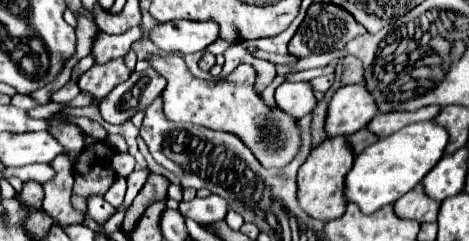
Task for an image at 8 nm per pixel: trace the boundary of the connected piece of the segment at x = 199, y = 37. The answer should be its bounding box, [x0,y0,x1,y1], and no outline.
[150,21,220,53]

